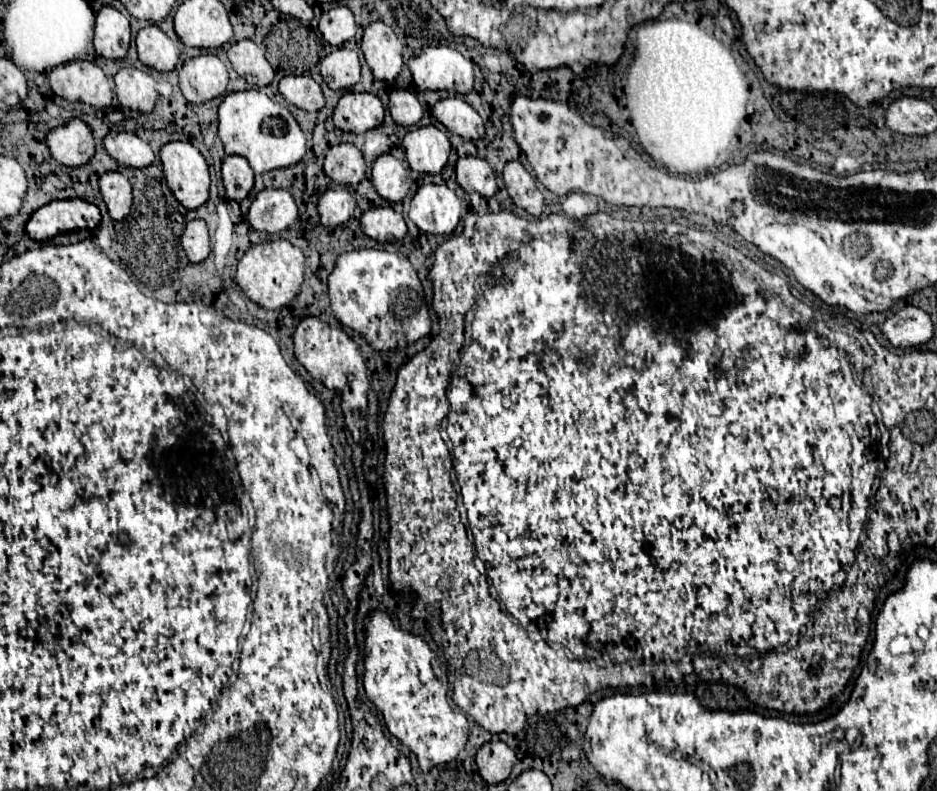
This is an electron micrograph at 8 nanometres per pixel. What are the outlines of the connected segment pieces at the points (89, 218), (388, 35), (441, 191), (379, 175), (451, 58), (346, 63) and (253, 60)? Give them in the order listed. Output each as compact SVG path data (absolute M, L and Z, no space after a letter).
M83 199L51 201L31 215L25 231L35 241L47 241L69 231L93 231L99 223L101 211L93 203L85 203Z
M381 21L371 23L361 41L361 49L365 53L365 61L371 67L375 79L393 81L401 71L401 51L403 45L395 37L393 29Z
M445 183L421 185L411 199L409 219L425 233L451 235L461 219L461 201Z
M387 153L377 157L373 165L373 185L383 199L391 203L401 203L403 197L409 193L411 183L411 173L403 161Z
M425 47L419 57L409 61L409 69L417 89L421 91L449 91L457 95L467 95L473 91L473 65L451 47Z
M335 47L321 61L321 75L331 89L349 89L357 85L361 79L361 61L357 51Z
M249 39L237 41L229 47L227 57L229 57L233 69L241 77L245 77L249 83L257 85L259 89L273 81L275 71L271 67L271 63L267 61L263 49L257 43L253 43Z

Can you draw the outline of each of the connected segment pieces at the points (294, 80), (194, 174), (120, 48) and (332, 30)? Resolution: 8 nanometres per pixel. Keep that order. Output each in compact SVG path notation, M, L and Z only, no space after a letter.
M309 75L283 77L279 83L279 91L285 101L293 103L299 109L319 111L325 107L325 95L321 91L321 85Z
M167 143L161 149L167 187L185 209L197 209L209 199L209 167L191 143Z
M103 7L97 13L97 25L93 37L97 55L111 61L121 61L127 55L129 41L131 41L131 25L127 17L113 7Z
M333 7L321 15L319 31L329 45L343 45L355 37L357 25L347 7Z

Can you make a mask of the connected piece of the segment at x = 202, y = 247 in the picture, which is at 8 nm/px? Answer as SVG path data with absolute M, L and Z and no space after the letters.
M195 219L187 223L185 233L181 235L181 245L189 257L191 263L203 263L209 257L209 231L207 223L201 219Z

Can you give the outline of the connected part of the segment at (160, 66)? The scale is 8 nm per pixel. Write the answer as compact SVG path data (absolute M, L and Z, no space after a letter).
M147 25L137 35L139 61L161 73L173 71L179 61L179 47L155 25Z

